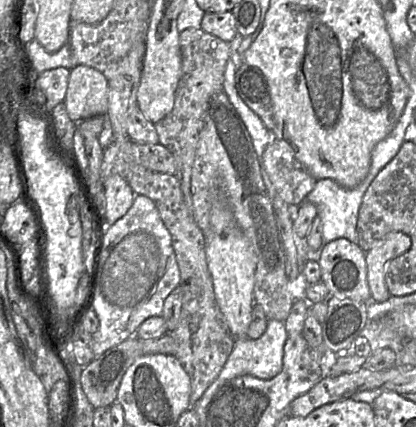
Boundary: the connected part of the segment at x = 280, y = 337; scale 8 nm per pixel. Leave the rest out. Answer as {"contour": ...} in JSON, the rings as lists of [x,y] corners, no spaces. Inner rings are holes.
{"contour":[[[268,319],[266,330],[259,338],[235,339],[220,378],[227,380],[240,375],[252,375],[260,379],[275,377],[282,370],[283,349],[287,338],[284,323]]]}

